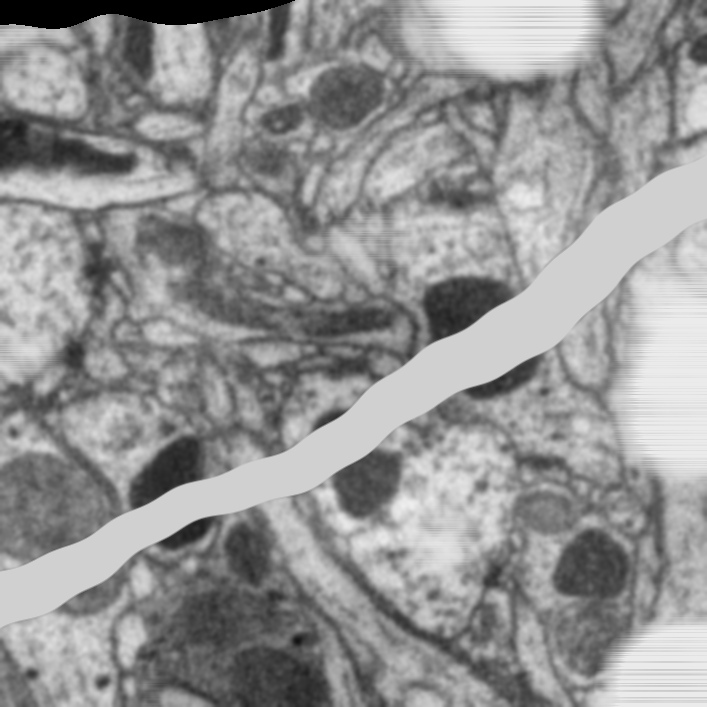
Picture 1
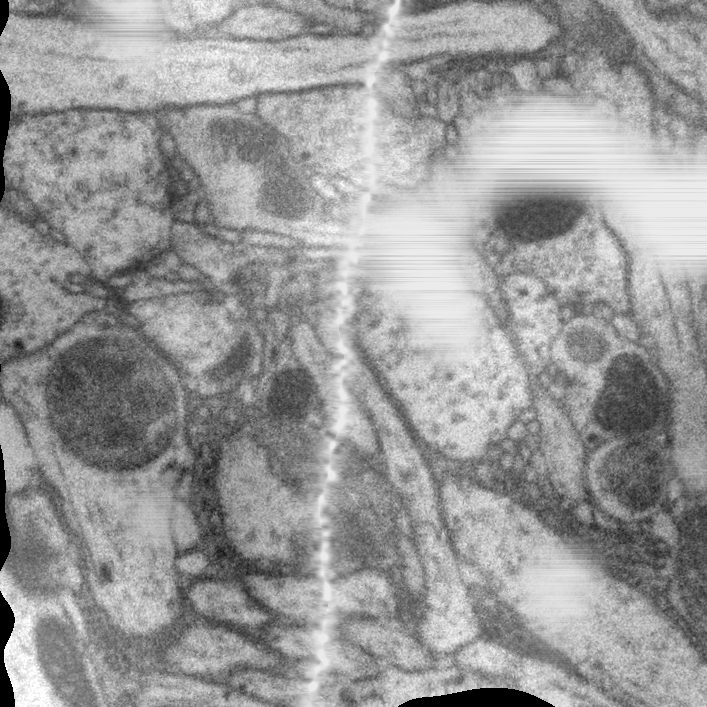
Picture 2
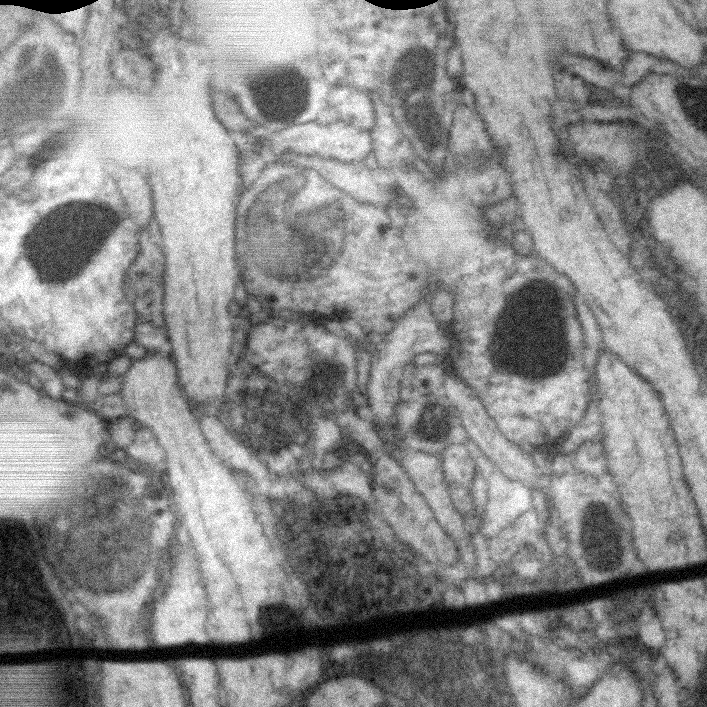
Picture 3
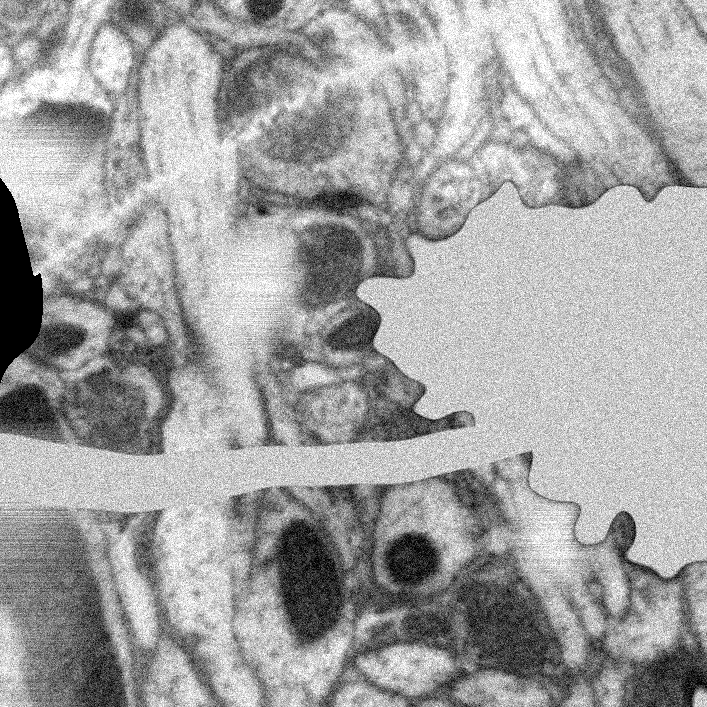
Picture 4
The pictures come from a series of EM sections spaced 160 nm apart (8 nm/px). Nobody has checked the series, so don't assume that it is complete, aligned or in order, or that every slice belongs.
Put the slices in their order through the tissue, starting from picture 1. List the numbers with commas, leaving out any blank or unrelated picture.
1, 2, 3, 4

